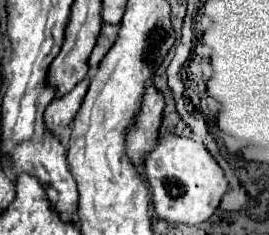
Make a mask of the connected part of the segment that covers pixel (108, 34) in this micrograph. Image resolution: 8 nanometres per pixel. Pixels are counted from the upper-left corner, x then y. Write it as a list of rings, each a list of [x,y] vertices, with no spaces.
[[[103,25],[101,29],[101,35],[97,37],[97,45],[89,57],[89,77],[95,75],[101,59],[105,57],[105,53],[111,49],[111,45],[115,43],[115,37],[119,33],[119,25]]]

